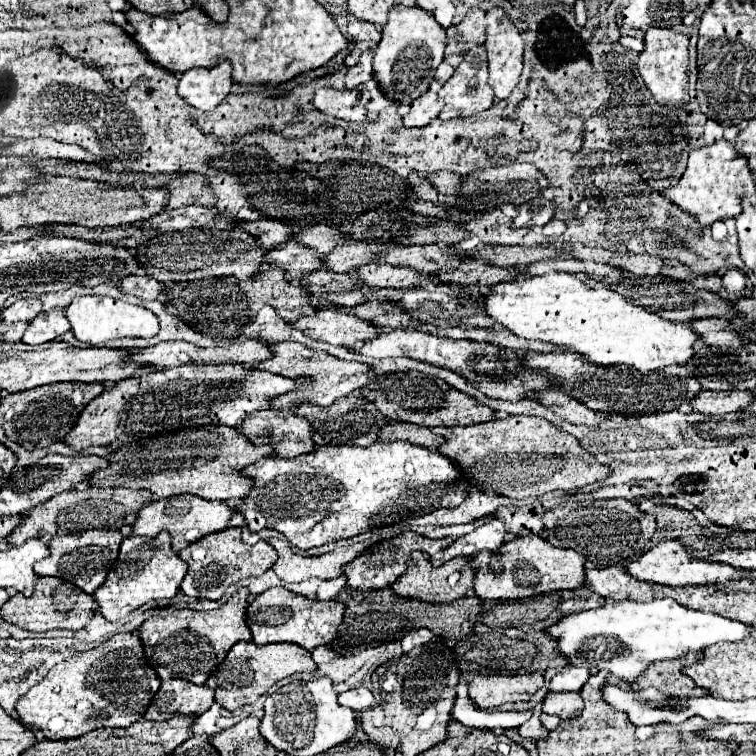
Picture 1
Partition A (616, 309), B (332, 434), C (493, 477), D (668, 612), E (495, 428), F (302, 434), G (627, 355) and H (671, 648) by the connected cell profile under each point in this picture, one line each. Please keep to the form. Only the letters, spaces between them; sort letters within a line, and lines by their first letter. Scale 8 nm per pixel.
A G
B
C E
D H
F

